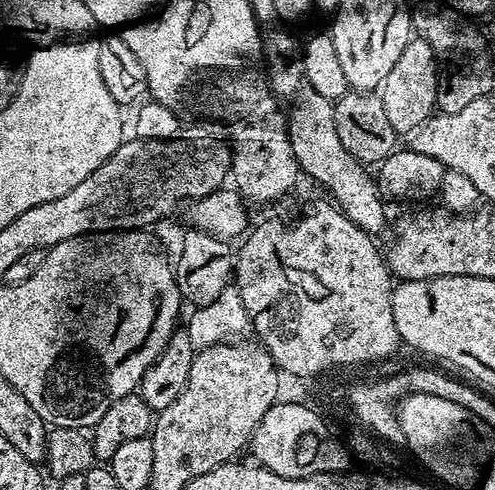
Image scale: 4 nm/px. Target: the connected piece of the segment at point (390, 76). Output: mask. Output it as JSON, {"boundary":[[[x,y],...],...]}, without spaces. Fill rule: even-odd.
{"boundary":[[[420,37],[410,39],[399,61],[395,61],[395,69],[387,73],[379,88],[383,109],[391,120],[391,129],[395,129],[398,136],[412,135],[419,129],[419,125],[426,123],[437,111],[438,74],[437,58],[432,45]]]}

